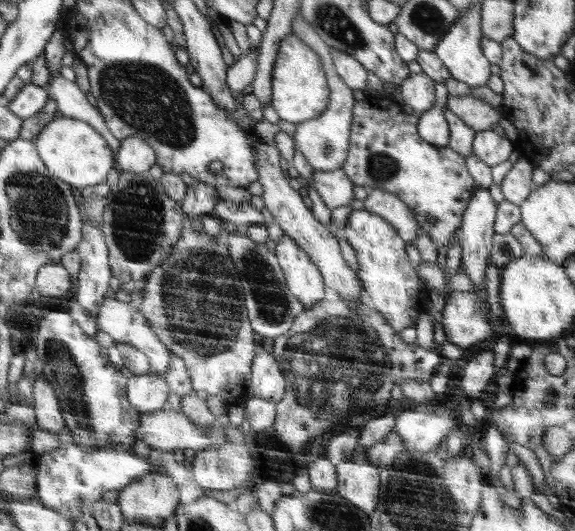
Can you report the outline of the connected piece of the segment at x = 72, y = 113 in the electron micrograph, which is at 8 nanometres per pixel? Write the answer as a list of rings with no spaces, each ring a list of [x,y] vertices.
[[[57,75],[49,85],[48,93],[57,103],[59,115],[71,117],[75,120],[87,121],[93,128],[96,128],[104,137],[110,148],[117,152],[122,144],[118,137],[110,131],[106,120],[99,108],[93,107],[87,101],[87,96],[79,88],[75,81],[69,81]]]

